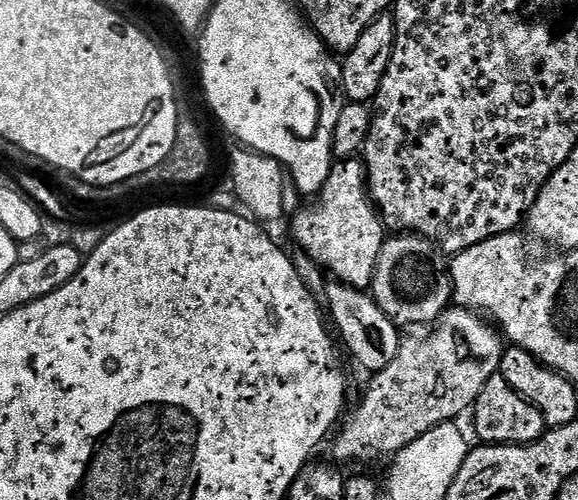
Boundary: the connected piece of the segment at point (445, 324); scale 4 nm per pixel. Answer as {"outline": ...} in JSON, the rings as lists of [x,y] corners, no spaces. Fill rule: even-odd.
{"outline":[[[448,308],[431,331],[424,341],[400,340],[393,363],[389,363],[389,367],[370,378],[371,382],[363,393],[359,410],[352,415],[351,422],[344,427],[343,434],[339,437],[339,450],[335,453],[336,459],[334,458],[336,462],[365,456],[367,449],[363,444],[370,433],[383,433],[383,449],[388,455],[401,452],[406,445],[413,443],[413,439],[425,435],[425,431],[454,422],[459,419],[455,417],[461,416],[466,409],[468,412],[474,406],[477,395],[481,395],[481,387],[485,387],[492,375],[499,372],[505,341],[500,330],[484,320],[480,314],[469,309]]]}

